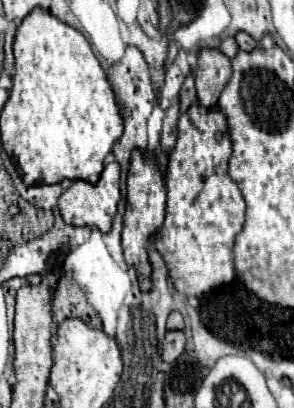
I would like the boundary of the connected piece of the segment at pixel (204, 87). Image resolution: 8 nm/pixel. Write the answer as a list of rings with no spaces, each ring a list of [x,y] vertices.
[[[203,49],[199,53],[199,67],[195,73],[197,97],[201,107],[215,107],[227,81],[231,79],[231,61],[217,49]]]

